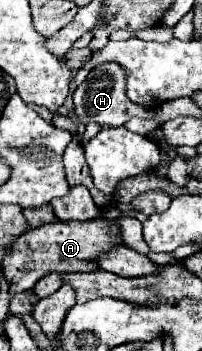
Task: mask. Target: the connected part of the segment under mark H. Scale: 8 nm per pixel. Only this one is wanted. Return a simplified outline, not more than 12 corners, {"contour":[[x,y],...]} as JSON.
{"contour":[[116,64],[94,68],[74,92],[80,124],[120,128],[156,112],[126,98]]}

